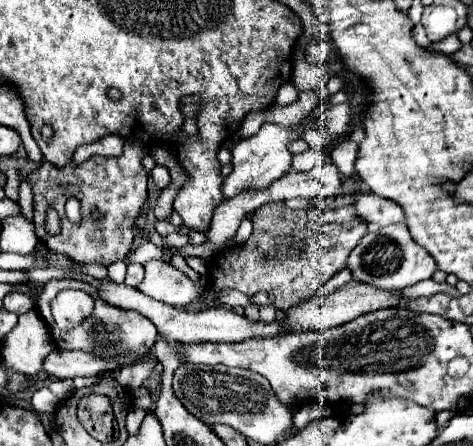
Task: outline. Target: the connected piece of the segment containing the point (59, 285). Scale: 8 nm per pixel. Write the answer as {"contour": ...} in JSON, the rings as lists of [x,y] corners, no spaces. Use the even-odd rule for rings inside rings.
{"contour":[[[48,281],[44,285],[44,291],[38,299],[38,313],[42,315],[42,319],[48,323],[50,327],[50,333],[54,337],[54,345],[58,349],[82,349],[82,351],[88,351],[88,353],[94,353],[94,355],[100,355],[102,359],[114,359],[118,355],[124,355],[124,353],[136,353],[136,355],[148,355],[154,347],[154,341],[156,341],[156,327],[152,321],[148,321],[144,315],[140,315],[138,311],[122,311],[120,307],[108,307],[108,303],[104,303],[100,299],[100,295],[96,295],[96,289],[88,283],[80,283],[80,281]],[[62,289],[82,289],[86,291],[88,295],[94,297],[94,313],[82,321],[82,325],[74,327],[74,329],[68,329],[68,331],[60,331],[54,323],[54,317],[50,313],[50,301],[62,291]]]}

